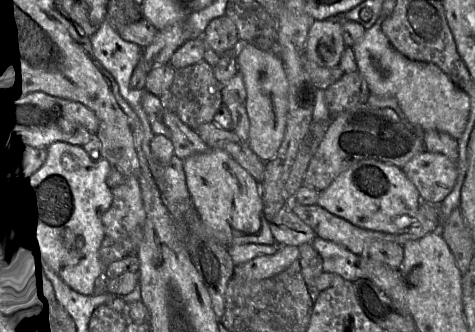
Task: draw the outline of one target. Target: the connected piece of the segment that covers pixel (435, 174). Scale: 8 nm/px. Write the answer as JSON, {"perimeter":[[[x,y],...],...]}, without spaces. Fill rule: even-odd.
{"perimeter":[[[423,151],[402,168],[419,191],[422,200],[439,204],[457,181],[457,162],[440,153]]]}

